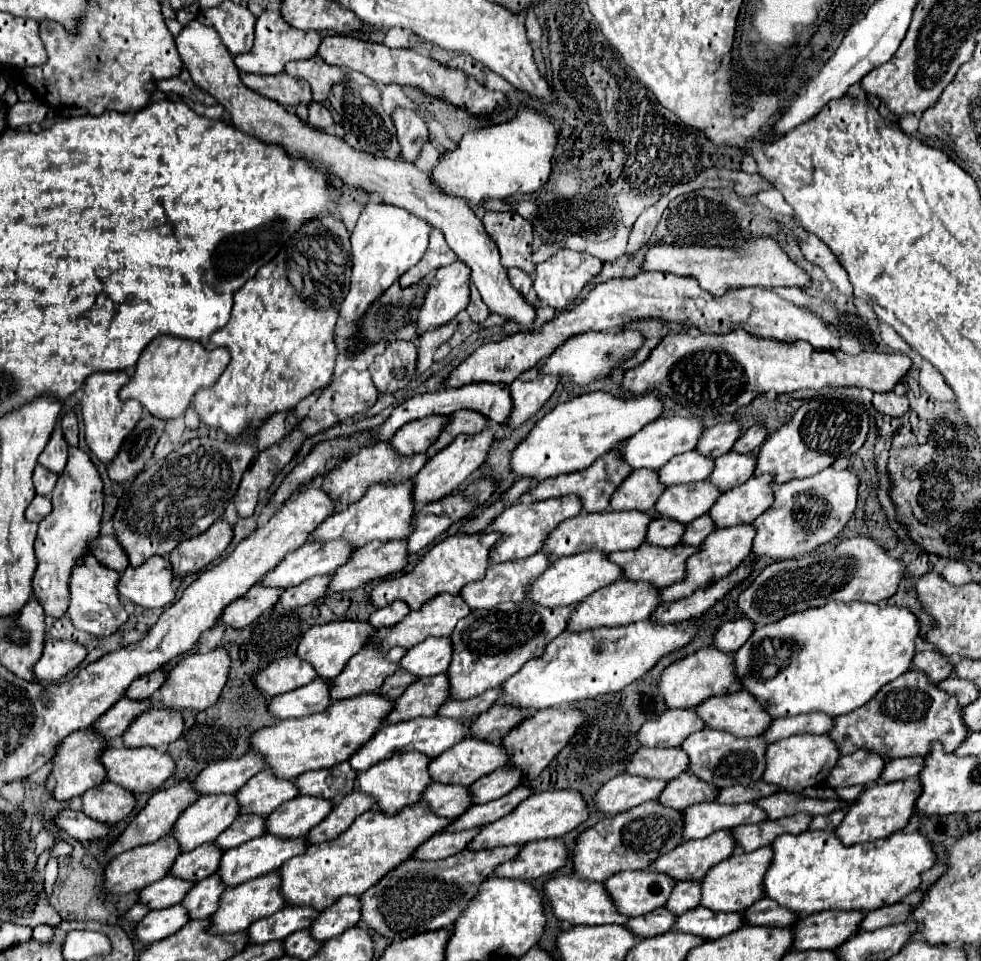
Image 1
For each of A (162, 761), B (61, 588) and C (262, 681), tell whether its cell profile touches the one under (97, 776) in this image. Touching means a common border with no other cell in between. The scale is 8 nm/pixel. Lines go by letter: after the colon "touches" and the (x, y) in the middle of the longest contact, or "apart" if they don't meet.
A: touches (101, 762)
B: apart
C: apart

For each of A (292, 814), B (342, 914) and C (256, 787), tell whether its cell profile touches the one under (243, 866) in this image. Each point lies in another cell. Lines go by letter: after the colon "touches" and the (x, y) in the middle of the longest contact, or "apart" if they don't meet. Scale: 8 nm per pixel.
A: touches (282, 837)
B: apart
C: apart

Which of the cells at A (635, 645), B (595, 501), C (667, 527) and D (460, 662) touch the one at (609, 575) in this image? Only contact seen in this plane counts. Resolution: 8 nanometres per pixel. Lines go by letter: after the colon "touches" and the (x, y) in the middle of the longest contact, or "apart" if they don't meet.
A: apart
B: apart
C: apart
D: touches (547, 607)

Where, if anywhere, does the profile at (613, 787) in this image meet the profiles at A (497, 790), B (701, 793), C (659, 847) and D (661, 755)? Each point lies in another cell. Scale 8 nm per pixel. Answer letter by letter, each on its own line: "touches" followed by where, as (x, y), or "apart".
A: apart
B: touches (661, 791)
C: touches (631, 807)
D: touches (645, 777)

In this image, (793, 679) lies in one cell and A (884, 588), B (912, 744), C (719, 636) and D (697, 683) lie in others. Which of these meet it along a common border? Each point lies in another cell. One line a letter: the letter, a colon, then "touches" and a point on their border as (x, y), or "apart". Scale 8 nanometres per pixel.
A: touches (819, 606)
B: touches (873, 696)
C: touches (745, 640)
D: touches (734, 673)

